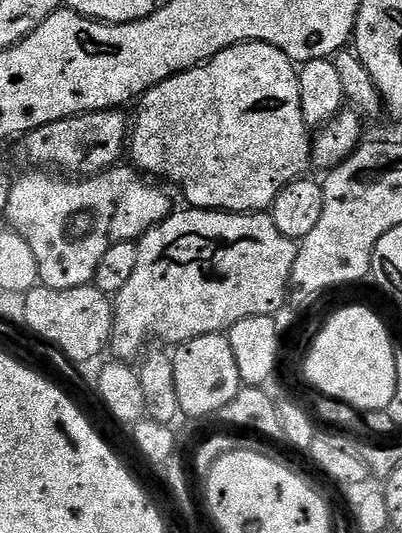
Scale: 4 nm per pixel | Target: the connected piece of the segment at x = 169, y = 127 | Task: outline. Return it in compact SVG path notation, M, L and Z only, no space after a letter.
M248 41L245 45L235 45L224 49L204 64L196 65L193 69L188 69L184 73L179 73L158 83L139 98L138 104L135 106L135 108L137 107L136 117L134 113L134 120L130 125L130 157L132 153L133 161L131 164L145 174L153 173L156 177L165 177L166 180L173 181L180 188L181 195L188 200L185 202L194 209L218 209L222 213L263 213L271 210L276 196L292 181L301 180L307 174L304 172L310 169L312 160L314 137L302 115L302 99L298 91L299 82L300 75L297 66L285 53L278 51L278 47L270 47L261 41Z

